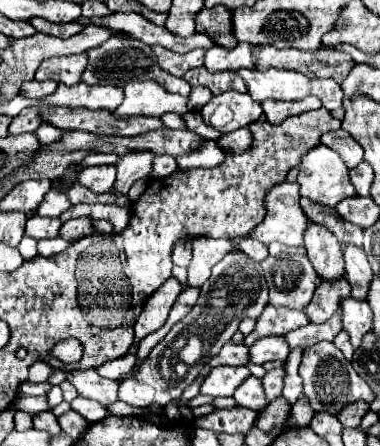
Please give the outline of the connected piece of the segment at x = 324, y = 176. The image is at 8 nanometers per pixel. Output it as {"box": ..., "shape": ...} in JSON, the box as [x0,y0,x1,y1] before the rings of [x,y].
{"box":[297,144,355,208],"shape":[[[323,144],[301,156],[297,184],[301,186],[301,196],[329,208],[355,194],[349,168],[335,150]]]}

